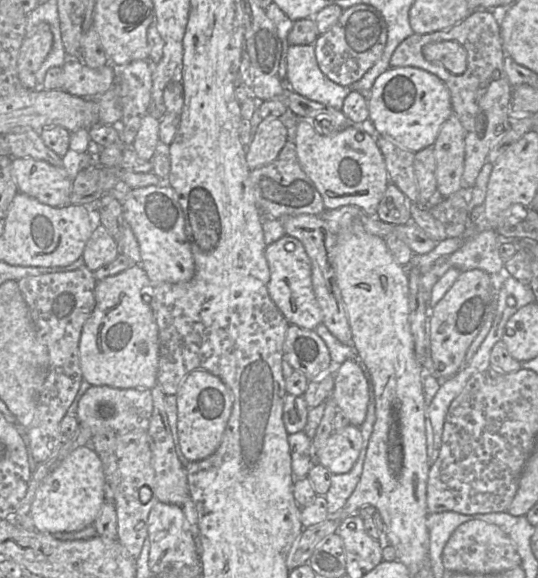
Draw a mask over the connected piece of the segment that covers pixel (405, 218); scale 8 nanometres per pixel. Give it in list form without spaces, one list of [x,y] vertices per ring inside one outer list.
[[[389,184],[381,199],[376,218],[390,224],[408,224],[411,222],[412,202],[395,185]]]

